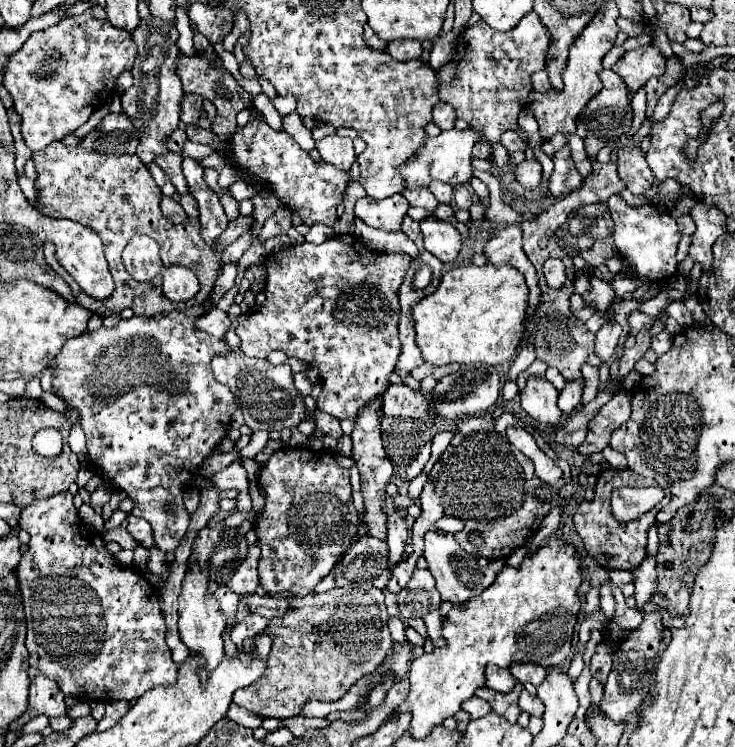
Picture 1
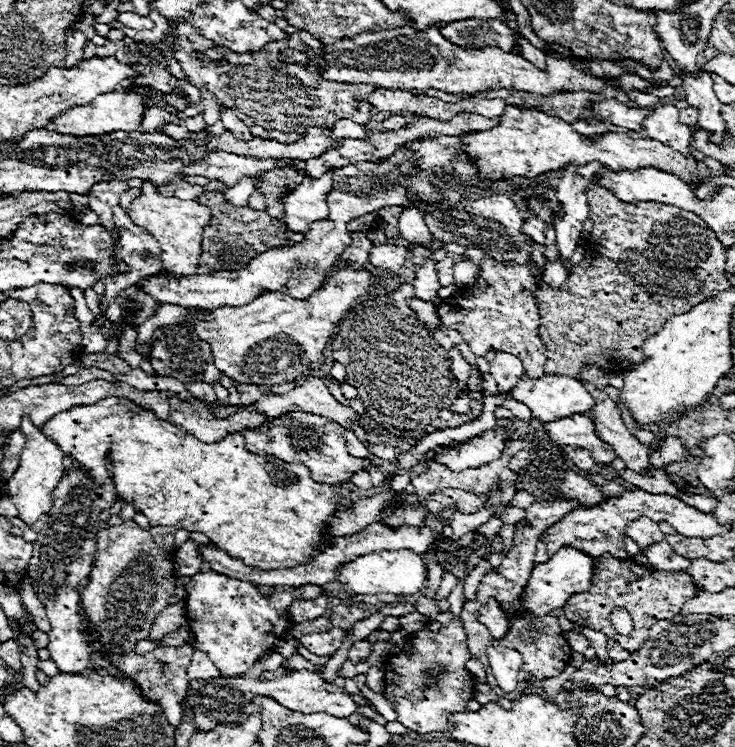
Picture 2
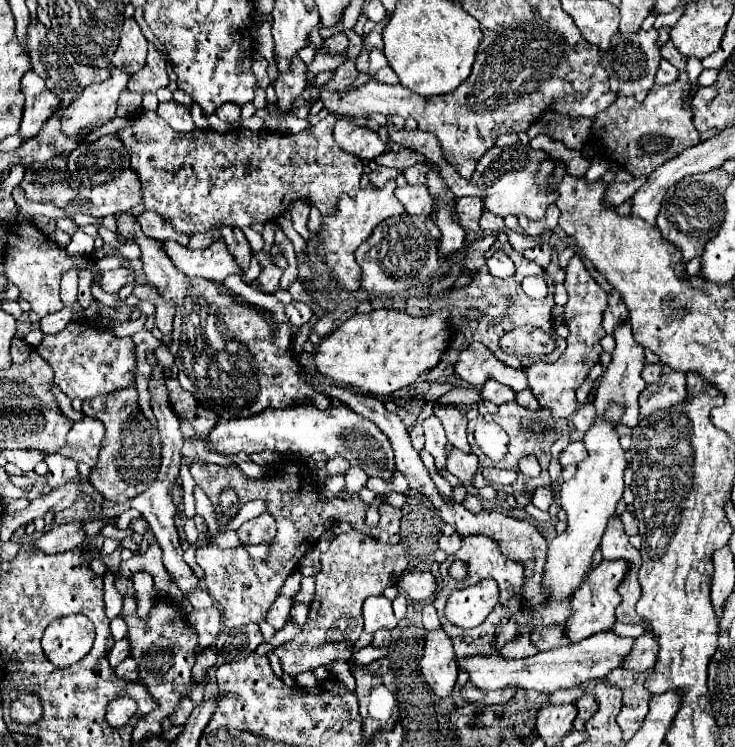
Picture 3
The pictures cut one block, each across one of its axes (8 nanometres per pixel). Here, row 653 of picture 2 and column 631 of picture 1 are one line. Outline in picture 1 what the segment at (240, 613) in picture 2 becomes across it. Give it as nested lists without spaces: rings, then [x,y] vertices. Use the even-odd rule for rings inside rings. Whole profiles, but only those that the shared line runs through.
[[[618,194],[610,196],[608,208],[610,208],[612,220],[614,220],[612,238],[614,238],[614,246],[620,254],[620,258],[624,258],[628,262],[628,266],[634,272],[638,272],[638,276],[642,280],[648,280],[648,282],[666,282],[666,280],[670,280],[678,272],[676,250],[678,250],[678,242],[682,238],[674,216],[668,214],[668,212],[662,212],[654,204],[630,206]]]

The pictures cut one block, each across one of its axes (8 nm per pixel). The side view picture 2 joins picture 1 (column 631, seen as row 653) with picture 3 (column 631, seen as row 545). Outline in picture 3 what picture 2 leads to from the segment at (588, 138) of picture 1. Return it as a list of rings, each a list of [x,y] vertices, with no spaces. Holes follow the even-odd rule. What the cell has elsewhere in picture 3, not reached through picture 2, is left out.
[[[676,80],[672,84],[654,86],[652,92],[646,96],[644,102],[636,102],[632,98],[616,98],[604,112],[596,114],[594,128],[592,128],[592,142],[600,144],[602,150],[606,146],[606,154],[620,162],[632,176],[650,176],[652,170],[662,166],[664,162],[676,158],[684,148],[696,146],[700,142],[700,134],[692,124],[692,114],[686,106],[686,96],[692,92],[690,82]]]

